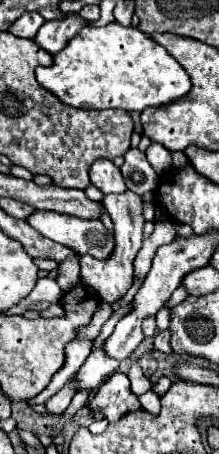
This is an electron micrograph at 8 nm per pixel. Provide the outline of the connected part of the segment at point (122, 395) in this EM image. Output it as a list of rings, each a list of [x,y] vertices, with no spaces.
[[[116,372],[98,388],[96,396],[88,402],[88,408],[92,412],[98,410],[112,424],[112,422],[118,422],[122,414],[142,408],[142,404],[138,402],[138,396],[130,390],[128,376],[122,372]]]

